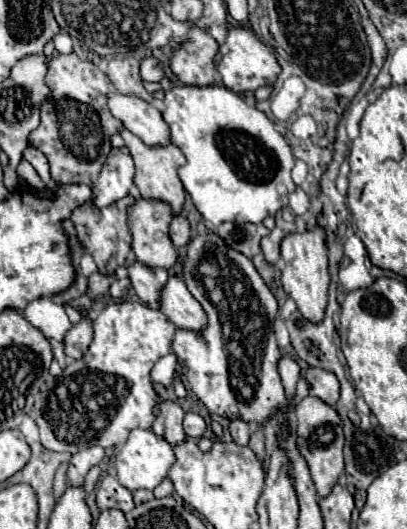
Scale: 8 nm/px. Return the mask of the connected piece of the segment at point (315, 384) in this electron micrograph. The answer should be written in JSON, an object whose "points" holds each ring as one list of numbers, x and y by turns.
{"points":[[310,367,306,371,306,381,310,385,310,395,318,397,322,401,326,401,330,407,336,405,338,395,340,395,340,383,336,379,336,375,318,369,318,367]]}

